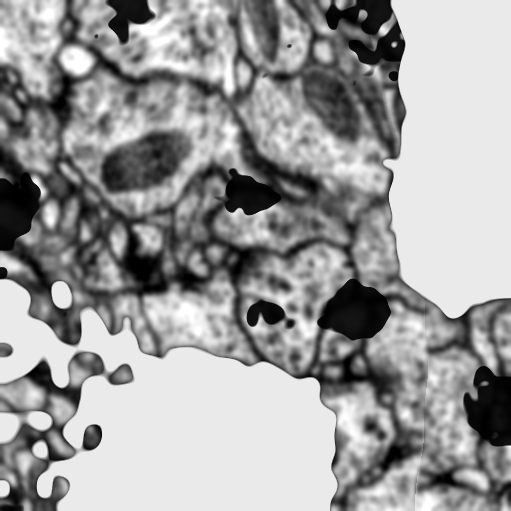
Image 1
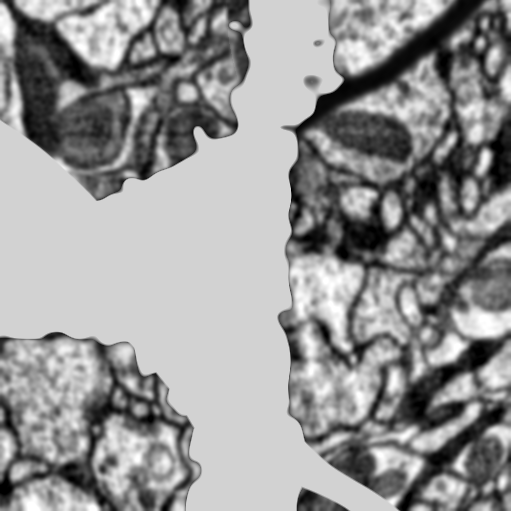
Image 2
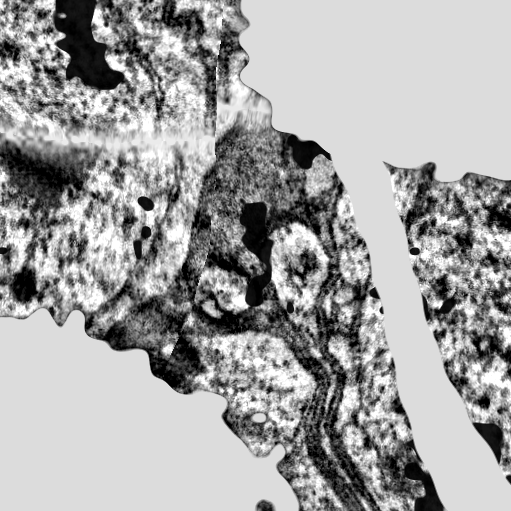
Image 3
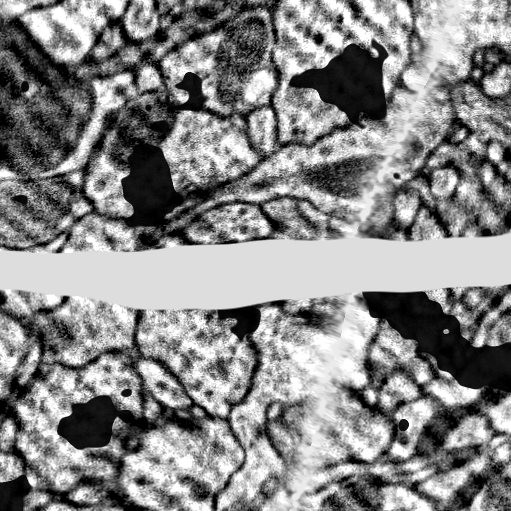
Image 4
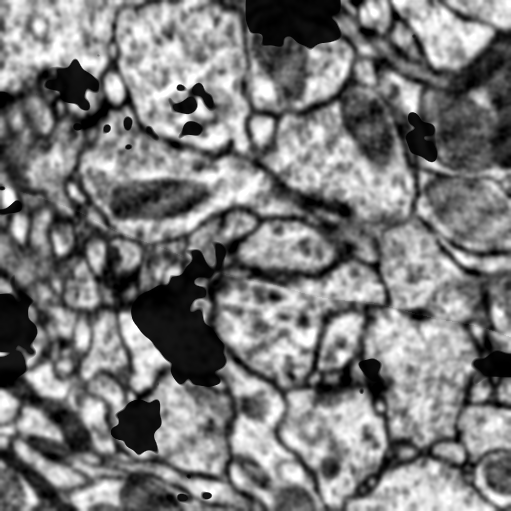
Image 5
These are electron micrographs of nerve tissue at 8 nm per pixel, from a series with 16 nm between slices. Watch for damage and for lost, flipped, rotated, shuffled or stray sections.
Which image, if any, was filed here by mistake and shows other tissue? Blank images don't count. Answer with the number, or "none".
3

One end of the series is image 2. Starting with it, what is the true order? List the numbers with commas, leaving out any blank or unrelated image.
2, 1, 5, 4

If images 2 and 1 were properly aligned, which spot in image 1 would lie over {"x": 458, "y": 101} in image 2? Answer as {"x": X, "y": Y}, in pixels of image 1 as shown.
{"x": 54, "y": 140}

